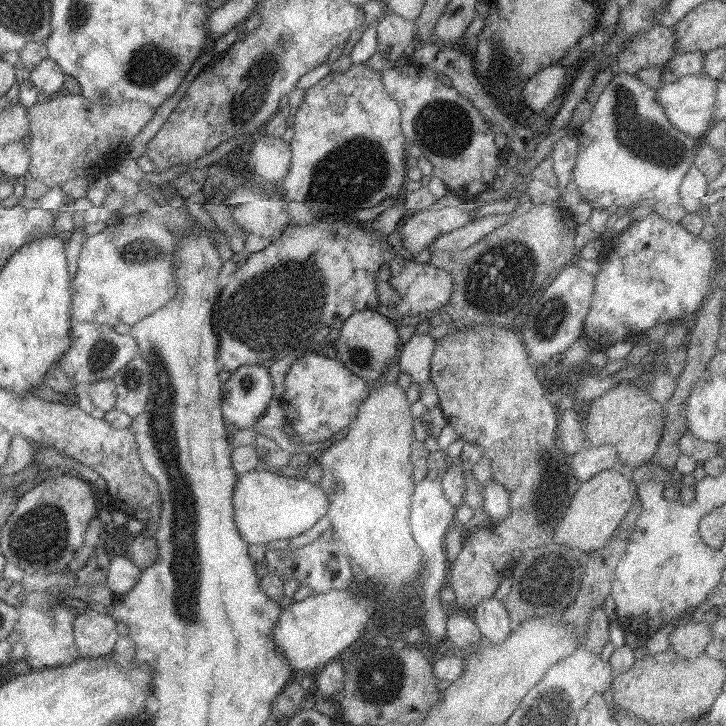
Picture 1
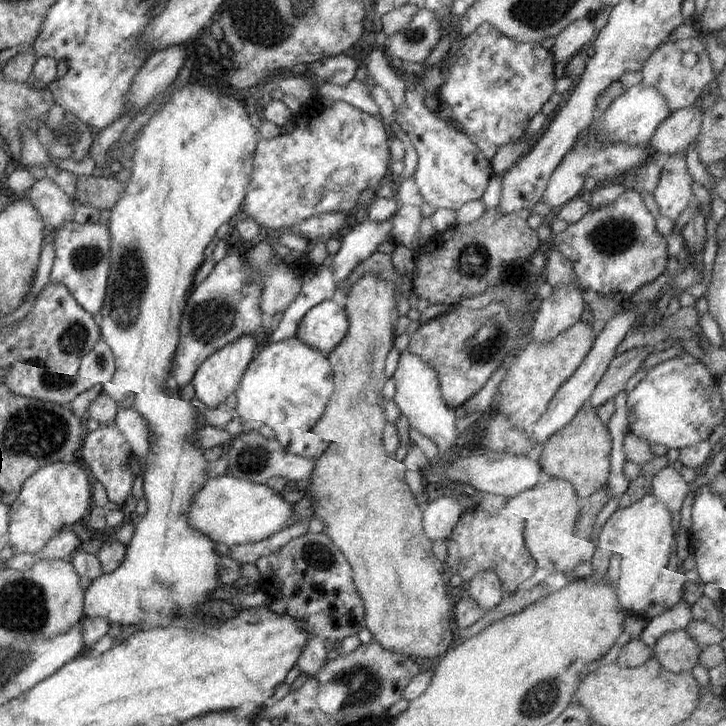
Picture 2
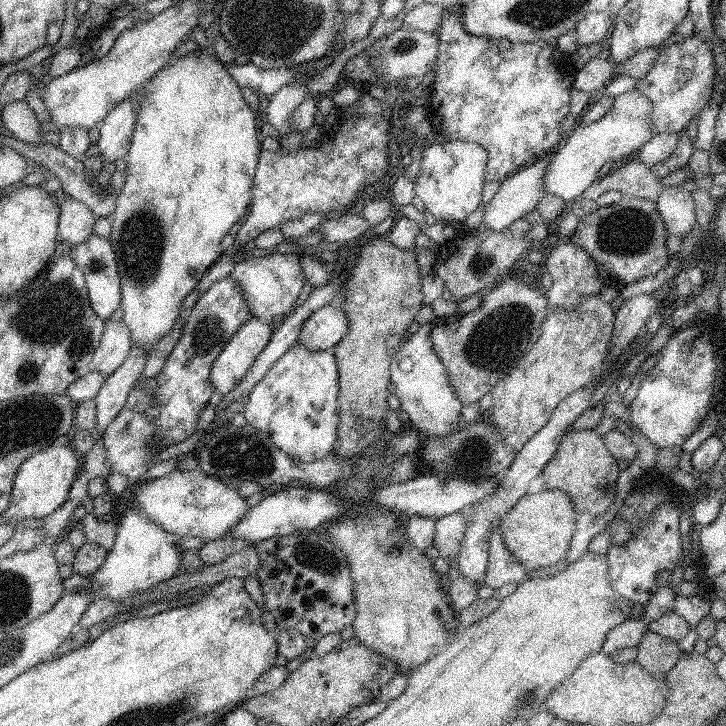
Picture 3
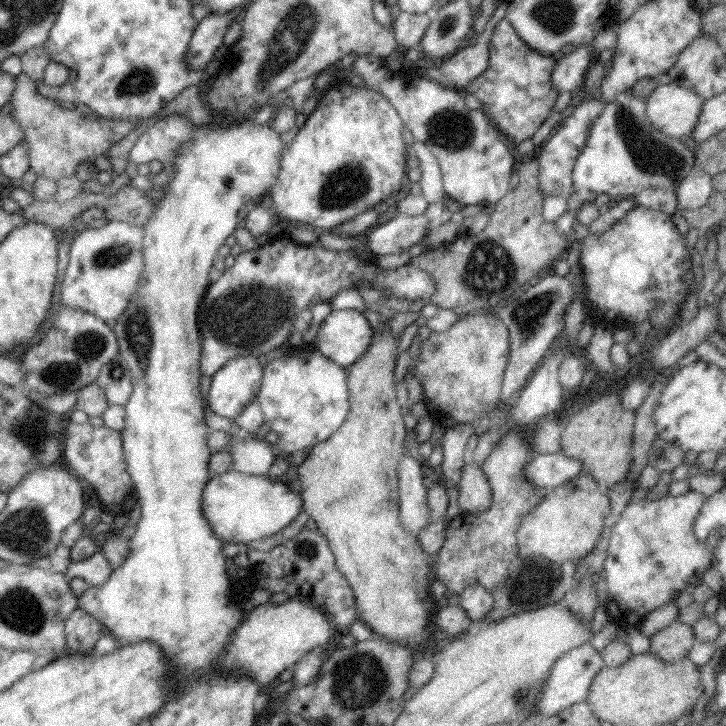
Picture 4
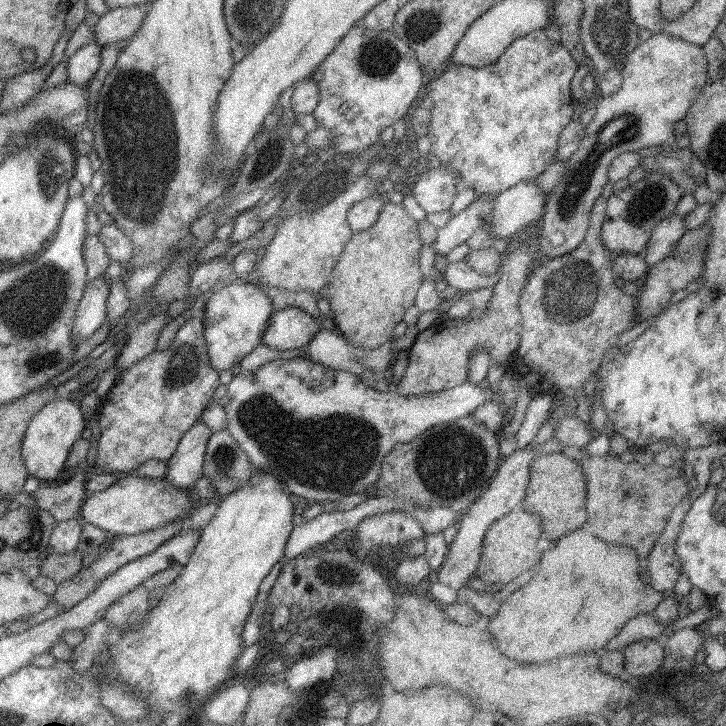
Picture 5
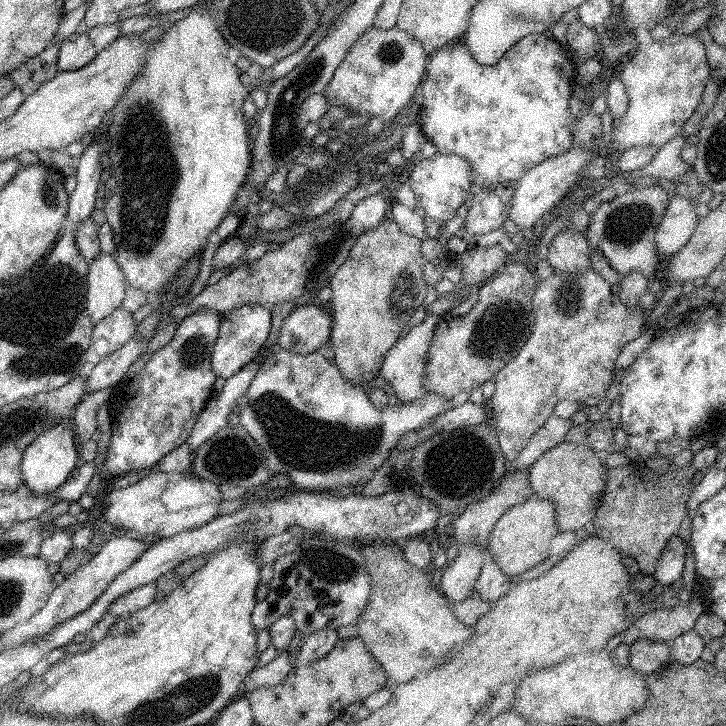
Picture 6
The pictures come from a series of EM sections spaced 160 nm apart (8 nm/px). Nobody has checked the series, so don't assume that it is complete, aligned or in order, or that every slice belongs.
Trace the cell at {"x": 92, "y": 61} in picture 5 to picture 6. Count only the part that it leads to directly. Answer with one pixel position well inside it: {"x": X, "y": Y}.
{"x": 77, "y": 51}

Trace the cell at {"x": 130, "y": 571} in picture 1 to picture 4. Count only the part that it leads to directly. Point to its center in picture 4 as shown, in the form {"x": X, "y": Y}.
{"x": 95, "y": 571}

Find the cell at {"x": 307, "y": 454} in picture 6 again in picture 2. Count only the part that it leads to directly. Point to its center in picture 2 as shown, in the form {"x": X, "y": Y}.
{"x": 283, "y": 393}

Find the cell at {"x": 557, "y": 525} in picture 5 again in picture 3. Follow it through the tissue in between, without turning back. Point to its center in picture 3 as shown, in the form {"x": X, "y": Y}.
{"x": 582, "y": 466}

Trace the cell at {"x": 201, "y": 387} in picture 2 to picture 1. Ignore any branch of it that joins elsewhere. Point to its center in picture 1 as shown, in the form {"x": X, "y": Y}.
{"x": 246, "y": 396}

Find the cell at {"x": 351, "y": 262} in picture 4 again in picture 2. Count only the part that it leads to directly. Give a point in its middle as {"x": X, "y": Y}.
{"x": 228, "y": 304}

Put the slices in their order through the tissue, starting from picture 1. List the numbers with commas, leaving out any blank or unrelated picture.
1, 4, 2, 3, 6, 5

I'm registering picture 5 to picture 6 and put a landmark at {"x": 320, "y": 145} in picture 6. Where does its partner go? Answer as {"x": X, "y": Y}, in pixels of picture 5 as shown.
{"x": 320, "y": 145}

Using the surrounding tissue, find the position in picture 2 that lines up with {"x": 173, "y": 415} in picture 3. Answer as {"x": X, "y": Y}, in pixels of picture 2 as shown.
{"x": 185, "y": 419}

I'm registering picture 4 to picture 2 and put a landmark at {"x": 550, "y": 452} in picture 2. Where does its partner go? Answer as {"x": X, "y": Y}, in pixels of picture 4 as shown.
{"x": 562, "y": 456}

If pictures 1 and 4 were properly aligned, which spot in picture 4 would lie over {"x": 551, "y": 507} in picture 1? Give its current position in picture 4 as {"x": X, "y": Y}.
{"x": 542, "y": 507}

